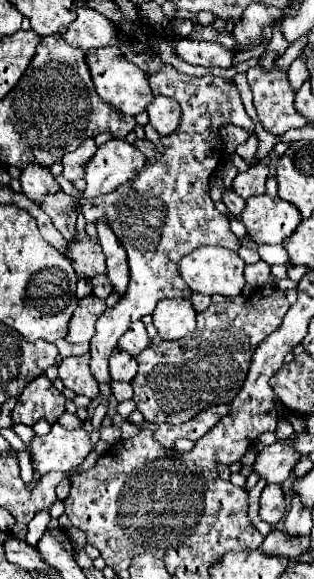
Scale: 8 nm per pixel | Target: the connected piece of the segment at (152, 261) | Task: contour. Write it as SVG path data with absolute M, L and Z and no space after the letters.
M164 66L160 72L148 76L154 94L174 98L182 108L182 118L178 128L162 138L166 144L164 152L158 152L152 142L136 140L134 146L146 156L144 168L126 184L116 188L106 196L82 198L82 194L62 176L58 184L66 194L78 198L80 210L86 222L96 222L106 216L114 234L122 240L128 262L130 262L130 284L126 294L114 308L108 308L96 322L96 334L90 340L90 370L94 378L110 382L108 358L116 348L118 338L128 330L134 318L152 314L156 302L164 298L190 298L192 290L182 282L178 272L178 262L182 256L190 254L198 246L224 246L228 250L238 250L238 238L230 230L230 222L224 214L214 208L208 194L208 178L214 174L220 152L224 150L220 128L224 124L234 124L254 132L254 122L246 114L240 94L232 80L208 74L202 77L186 76L172 66Z

